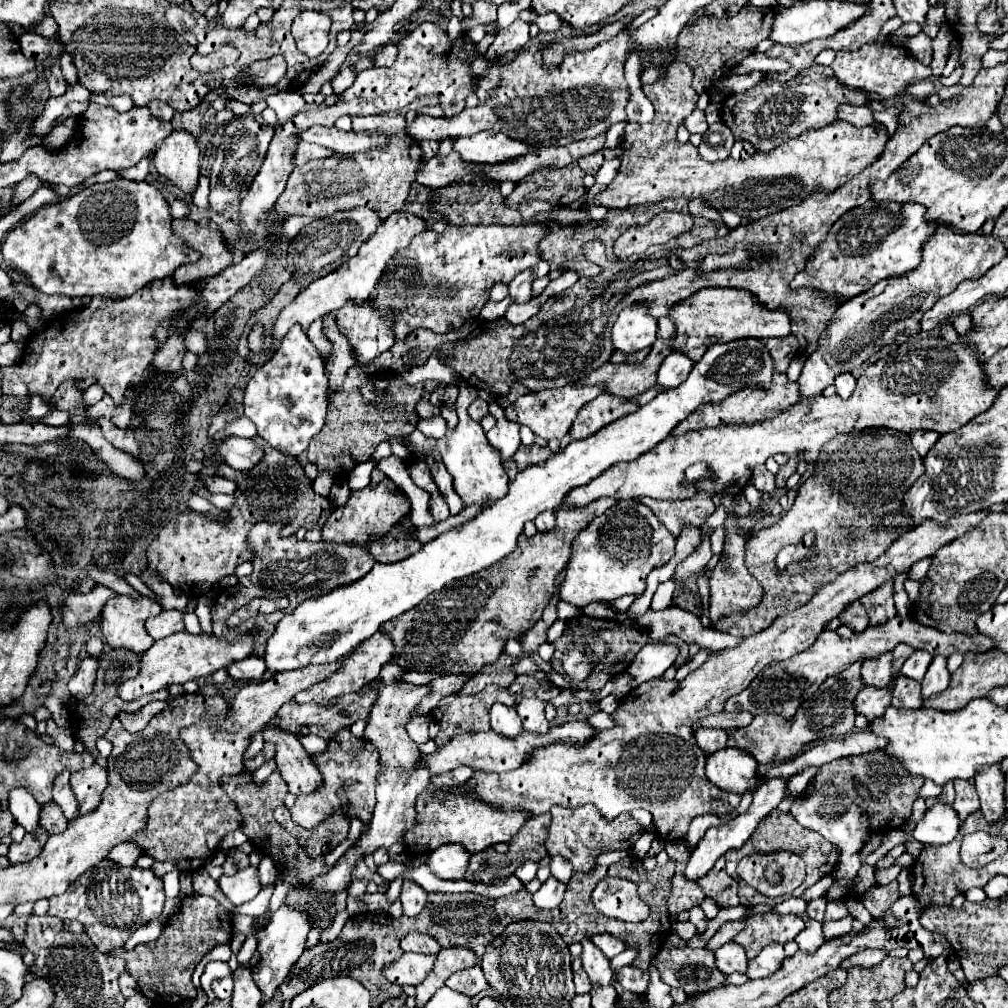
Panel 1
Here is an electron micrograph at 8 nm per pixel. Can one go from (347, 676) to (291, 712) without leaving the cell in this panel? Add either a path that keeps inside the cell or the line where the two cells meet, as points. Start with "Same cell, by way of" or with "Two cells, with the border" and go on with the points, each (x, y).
Two cells, with the border (295, 700), (301, 704), (317, 703), (323, 705), (328, 704), (329, 700), (338, 699), (339, 696), (347, 695), (351, 692), (356, 692)

